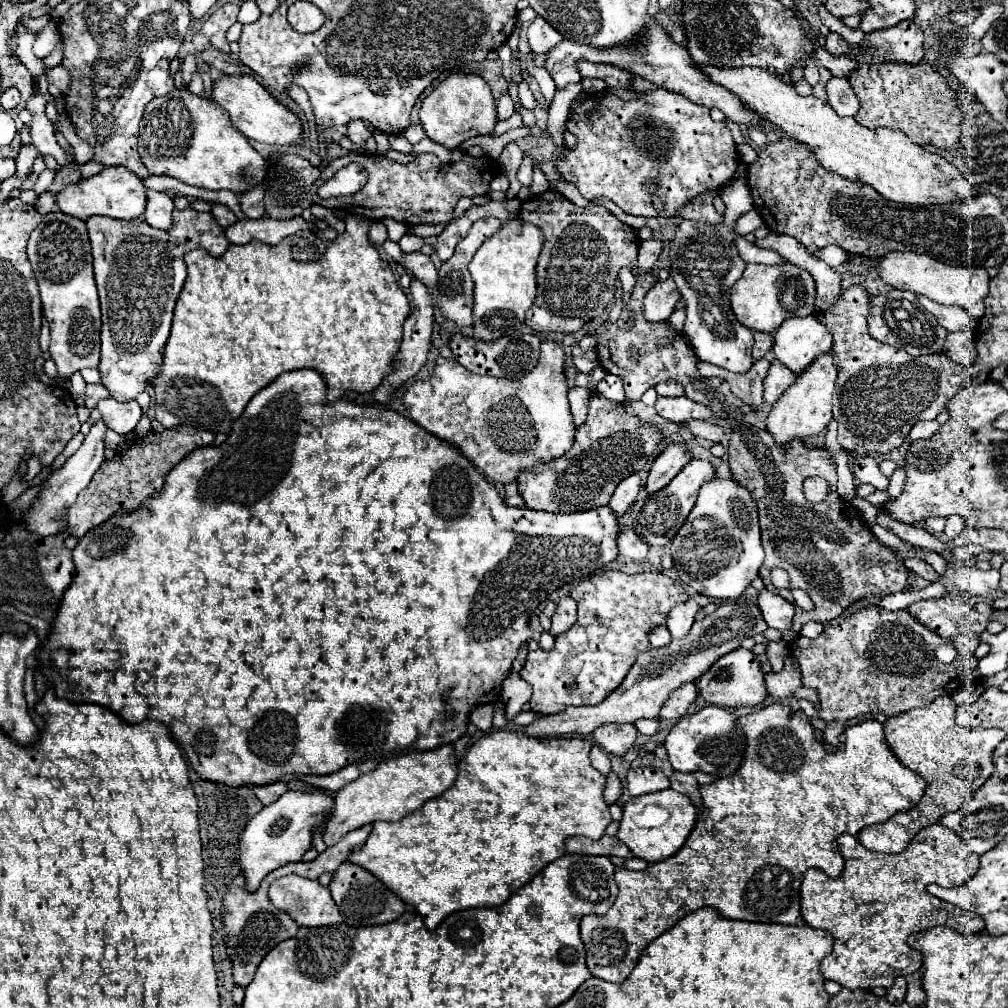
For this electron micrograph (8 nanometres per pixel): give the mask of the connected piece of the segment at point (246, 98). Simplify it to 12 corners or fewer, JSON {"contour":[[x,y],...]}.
{"contour":[[222,75],[208,99],[248,139],[300,141],[300,119],[252,75]]}

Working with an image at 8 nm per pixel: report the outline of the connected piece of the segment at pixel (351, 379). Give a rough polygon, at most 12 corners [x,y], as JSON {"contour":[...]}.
{"contour":[[368,219],[188,253],[154,415],[228,433],[280,373],[328,403],[410,315]]}

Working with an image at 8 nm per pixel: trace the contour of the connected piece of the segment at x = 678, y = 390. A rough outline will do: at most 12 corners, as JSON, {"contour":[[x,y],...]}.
{"contour":[[676,381],[658,383],[656,391],[664,397],[684,395]]}

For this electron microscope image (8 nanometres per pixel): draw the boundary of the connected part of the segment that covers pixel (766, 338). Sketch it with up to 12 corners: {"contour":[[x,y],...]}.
{"contour":[[754,333],[752,357],[762,359],[774,337],[770,333]]}

